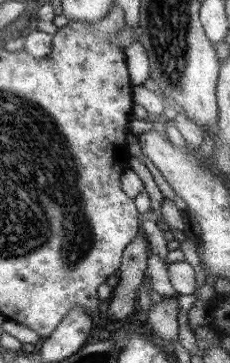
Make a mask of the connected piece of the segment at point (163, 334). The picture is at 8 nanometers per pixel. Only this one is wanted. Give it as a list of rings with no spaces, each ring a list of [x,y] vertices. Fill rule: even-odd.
[[[163,297],[163,301],[152,303],[147,312],[146,322],[152,331],[172,345],[178,331],[177,301],[174,297]]]

